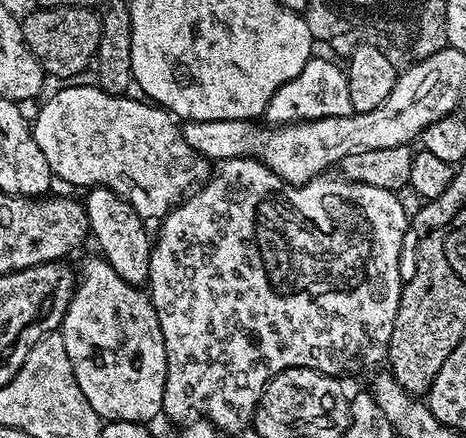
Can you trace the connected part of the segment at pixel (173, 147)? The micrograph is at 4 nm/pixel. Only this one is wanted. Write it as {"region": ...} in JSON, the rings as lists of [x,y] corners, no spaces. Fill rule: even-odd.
{"region":[[[72,83],[69,89],[58,90],[41,107],[36,121],[34,117],[30,125],[42,155],[46,155],[52,165],[53,174],[72,185],[103,187],[119,193],[128,198],[130,207],[134,207],[139,217],[162,219],[201,180],[200,172],[206,166],[205,158],[188,146],[181,126],[167,109],[161,109],[144,99],[135,101],[129,95],[105,91],[95,84],[76,84],[80,83]]]}

